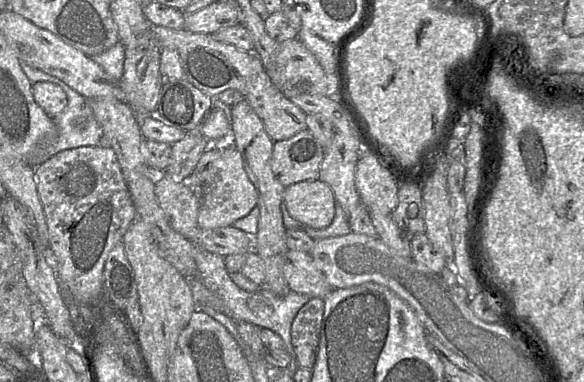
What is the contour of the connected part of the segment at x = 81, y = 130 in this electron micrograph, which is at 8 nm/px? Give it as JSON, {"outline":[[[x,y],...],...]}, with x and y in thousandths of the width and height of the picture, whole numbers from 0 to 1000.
{"outline":[[[34,162],[34,173],[55,220],[63,215],[87,215],[103,225],[115,249],[115,275],[110,291],[91,309],[98,338],[94,359],[74,369],[58,398],[55,419],[63,424],[65,432],[62,437],[103,395],[144,382],[168,382],[176,346],[170,322],[161,309],[152,262],[89,196],[60,181],[41,162]]]}

